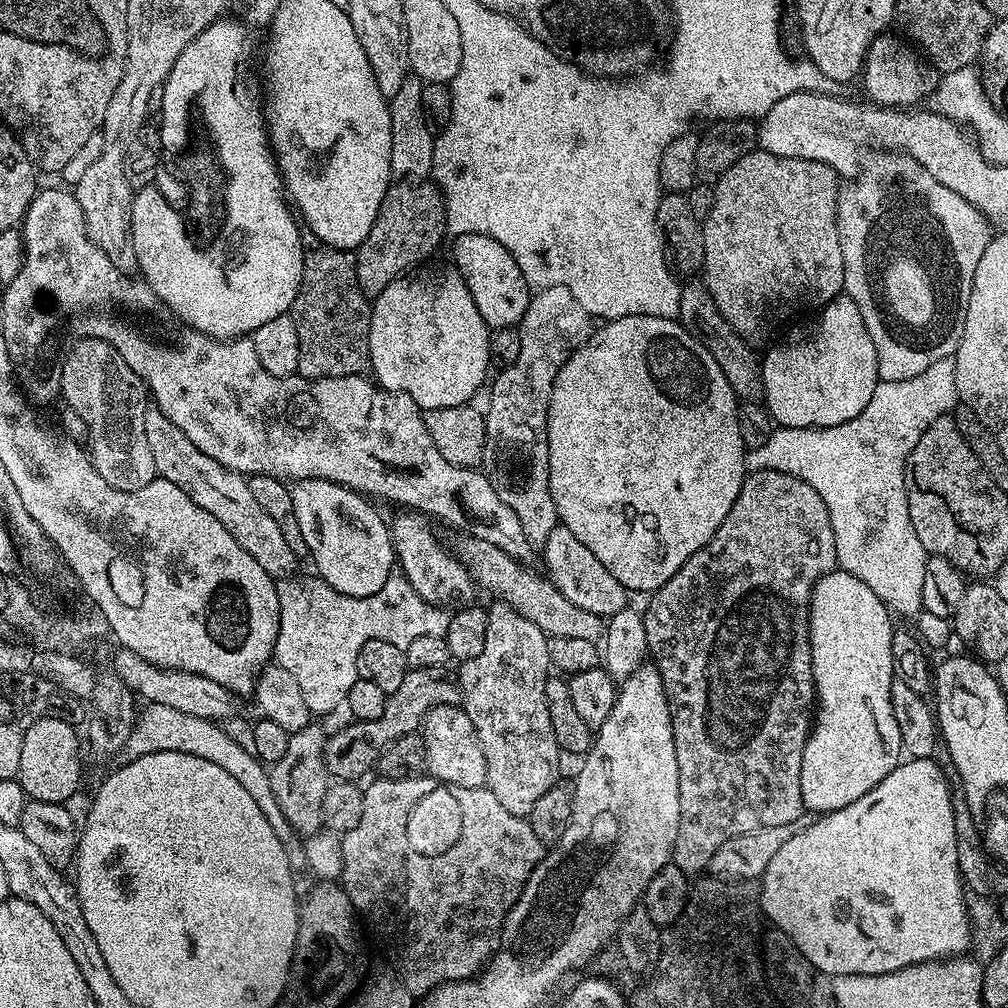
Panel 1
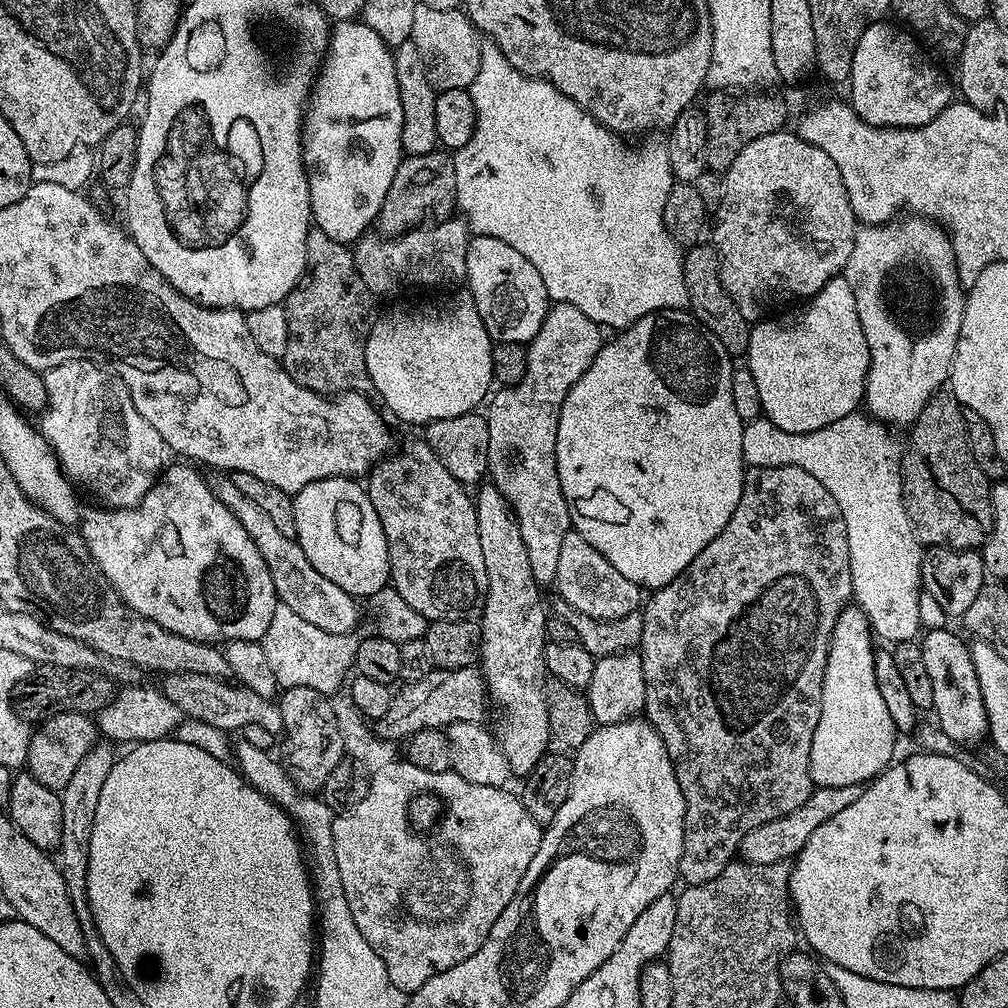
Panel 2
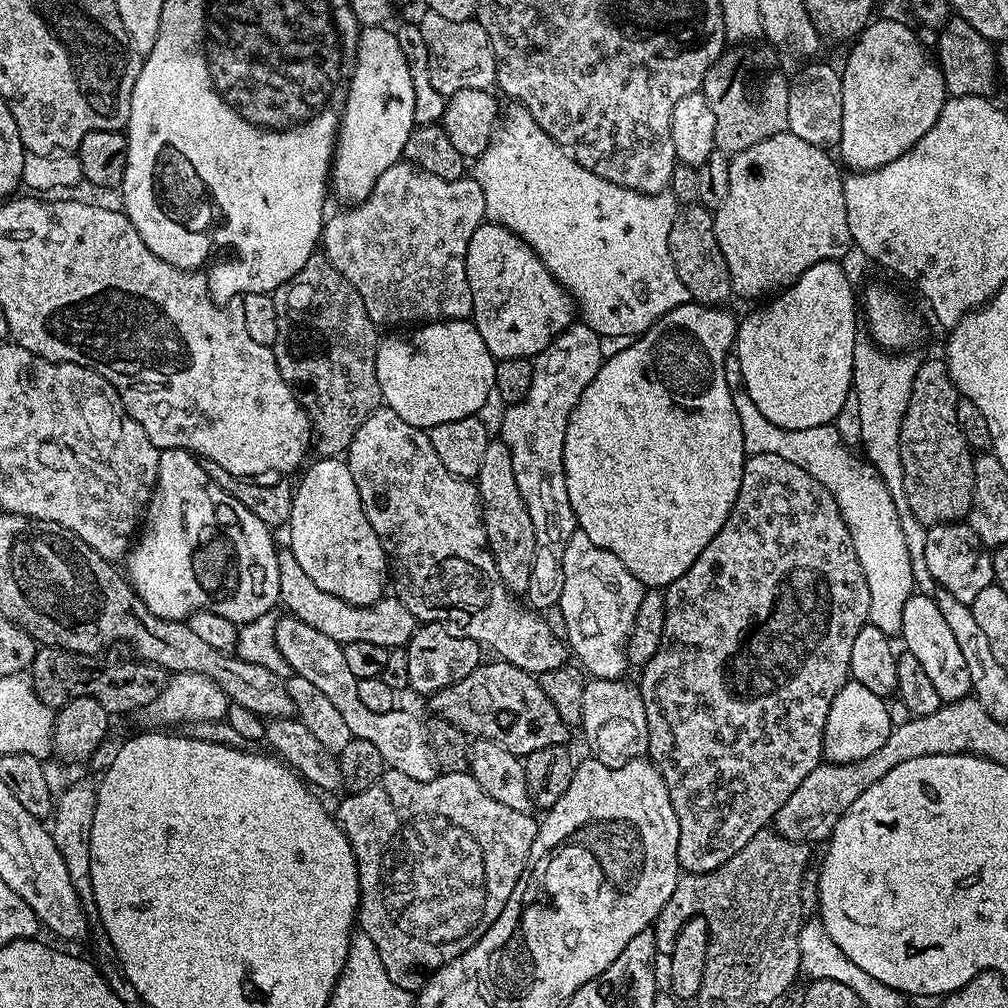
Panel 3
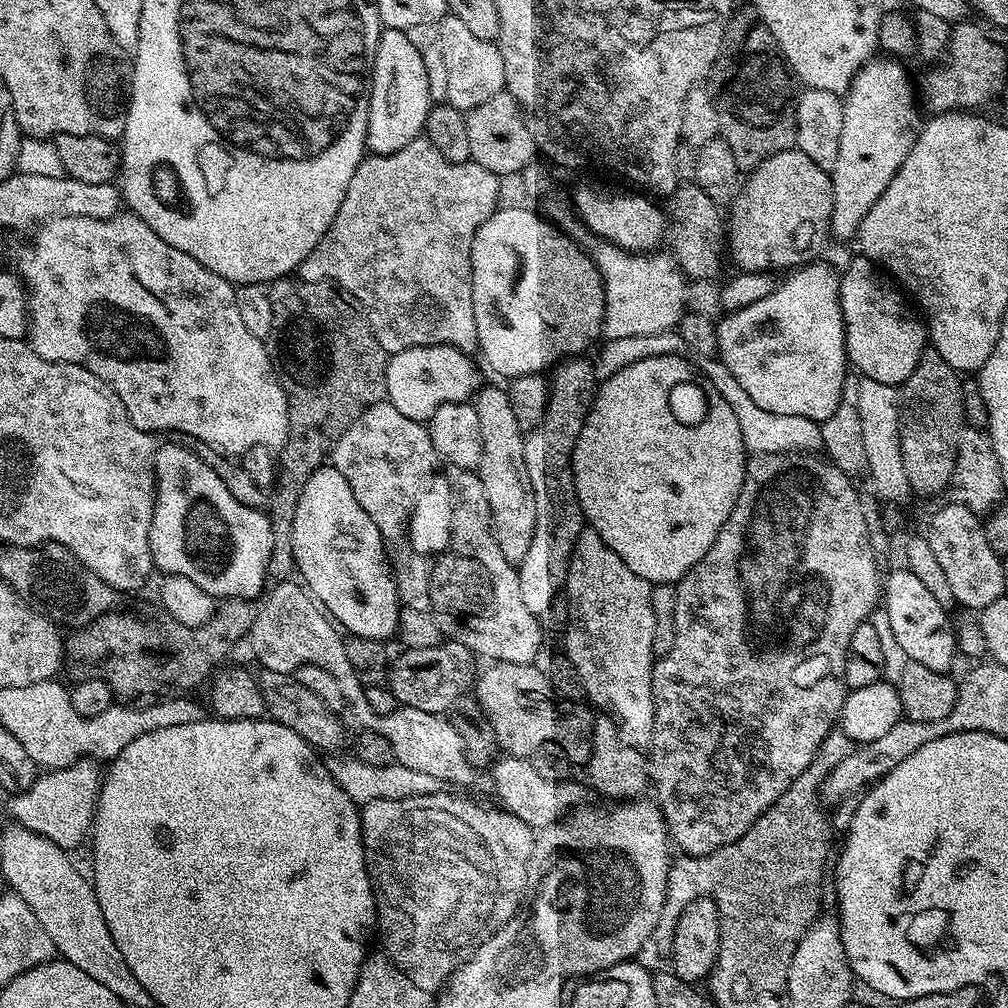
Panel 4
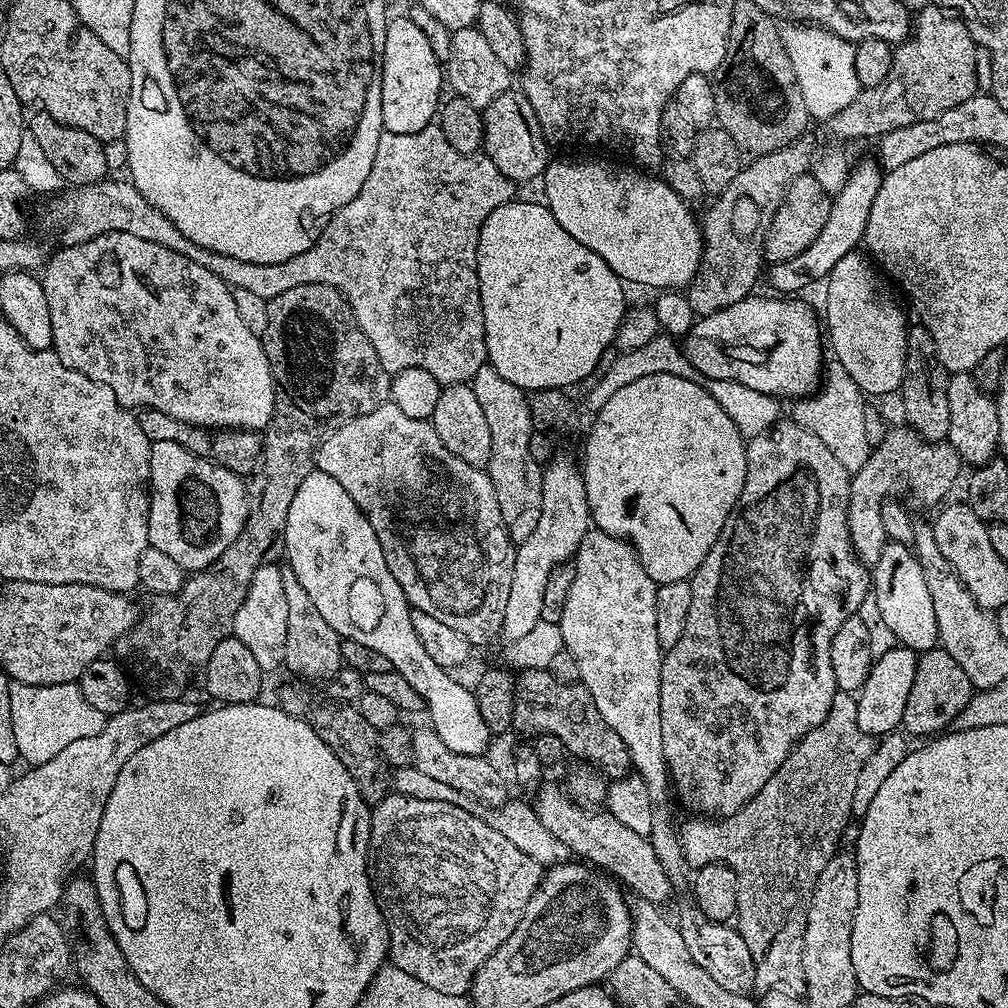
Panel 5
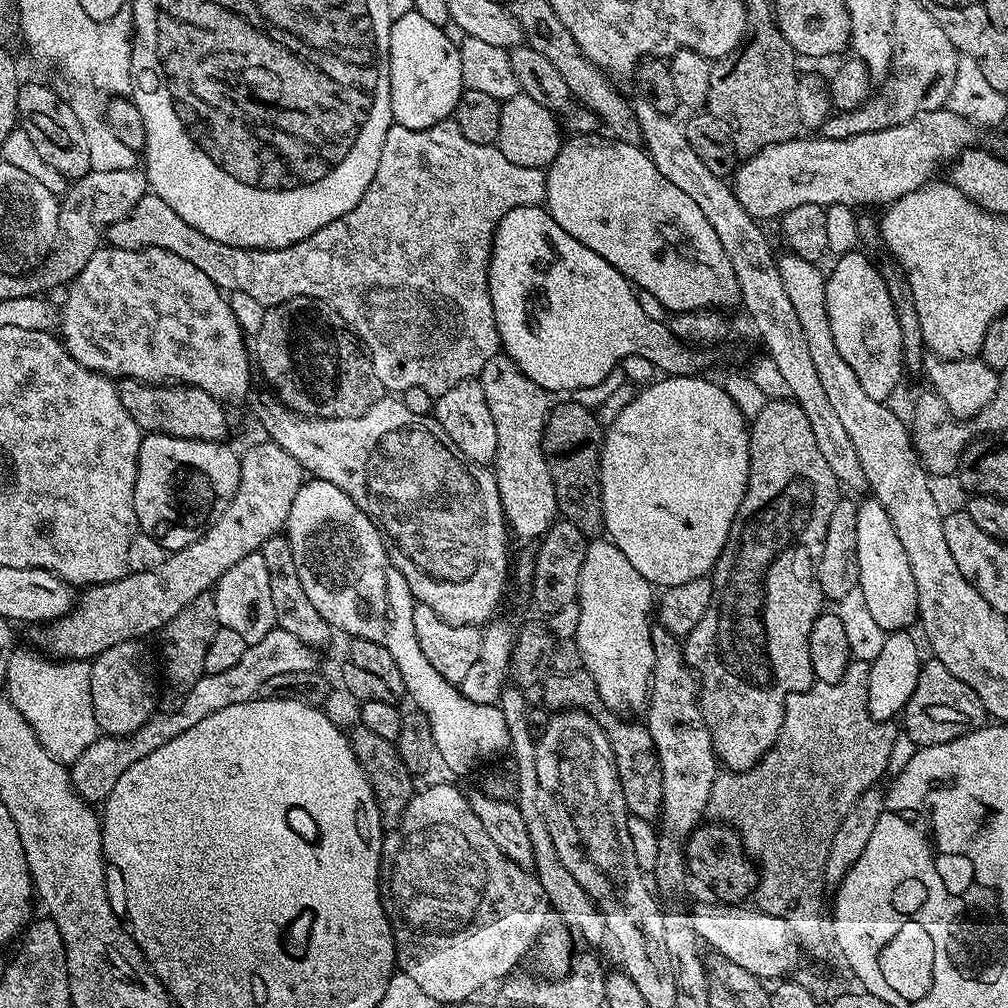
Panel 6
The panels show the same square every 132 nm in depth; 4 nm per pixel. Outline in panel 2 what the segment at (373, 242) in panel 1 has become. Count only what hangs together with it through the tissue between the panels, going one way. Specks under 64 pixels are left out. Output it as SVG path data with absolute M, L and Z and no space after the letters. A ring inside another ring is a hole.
M444 150L404 156L394 174L394 182L390 182L390 190L386 190L378 228L389 238L401 236L412 228L421 227L429 218L448 218L456 211L456 175L452 156Z

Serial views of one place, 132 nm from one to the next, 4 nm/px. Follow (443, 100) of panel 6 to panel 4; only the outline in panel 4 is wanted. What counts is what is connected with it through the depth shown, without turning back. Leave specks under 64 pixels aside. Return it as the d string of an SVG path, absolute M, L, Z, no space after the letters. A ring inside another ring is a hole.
M384 28L380 33L380 45L376 47L376 62L370 68L367 151L385 156L417 140L433 106L422 54L410 42L405 29Z

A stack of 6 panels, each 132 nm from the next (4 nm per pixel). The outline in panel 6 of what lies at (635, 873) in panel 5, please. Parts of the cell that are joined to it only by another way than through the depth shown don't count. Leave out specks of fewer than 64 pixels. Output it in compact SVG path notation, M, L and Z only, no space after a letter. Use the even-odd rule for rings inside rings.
M723 902L711 903L700 904L696 909L691 909L690 917L694 934L707 947L709 944L710 947L721 952L720 956L725 961L748 970L763 982L783 981L801 967L799 964L802 945L797 940L794 930L782 918L766 914L752 906L744 908L748 906Z

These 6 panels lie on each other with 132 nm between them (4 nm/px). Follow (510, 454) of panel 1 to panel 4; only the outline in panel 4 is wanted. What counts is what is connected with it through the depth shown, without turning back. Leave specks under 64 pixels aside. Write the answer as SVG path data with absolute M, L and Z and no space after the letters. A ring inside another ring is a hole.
M584 358L561 359L551 369L546 412L536 429L524 437L526 474L530 474L530 486L534 490L536 525L534 538L530 538L530 550L526 550L526 558L522 558L518 571L522 602L526 602L526 610L538 617L561 595L568 579L568 562L572 559L576 539L586 524L576 500L572 455L596 396L598 381L593 361L580 359Z

